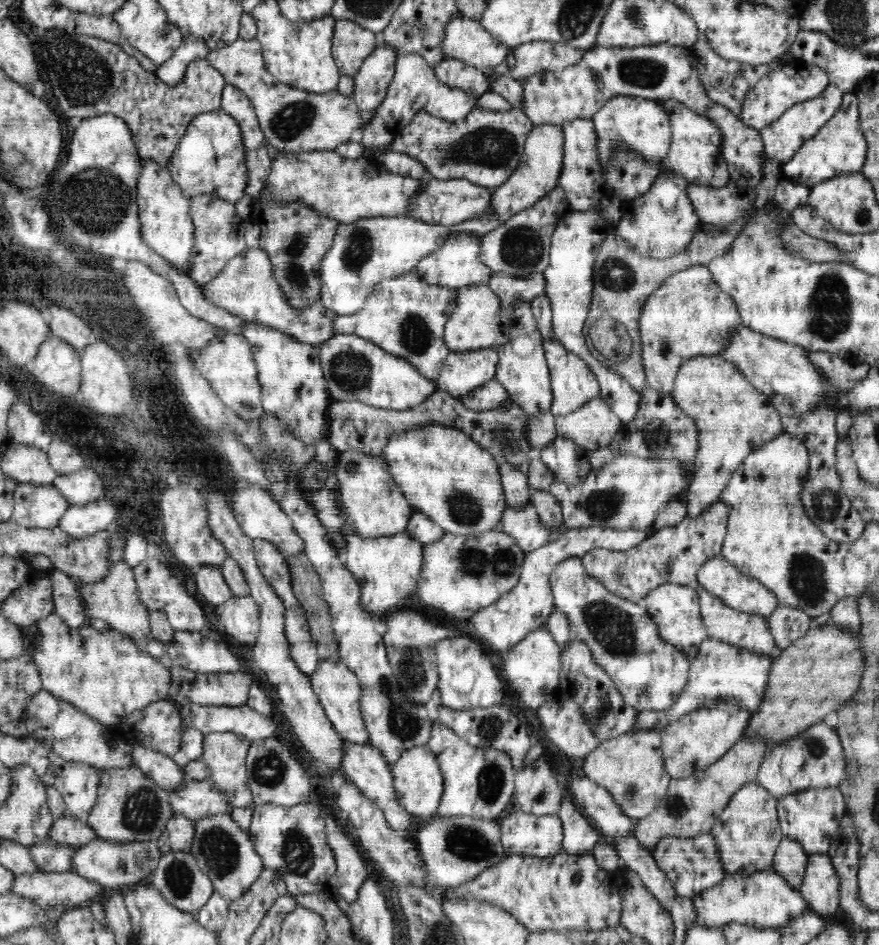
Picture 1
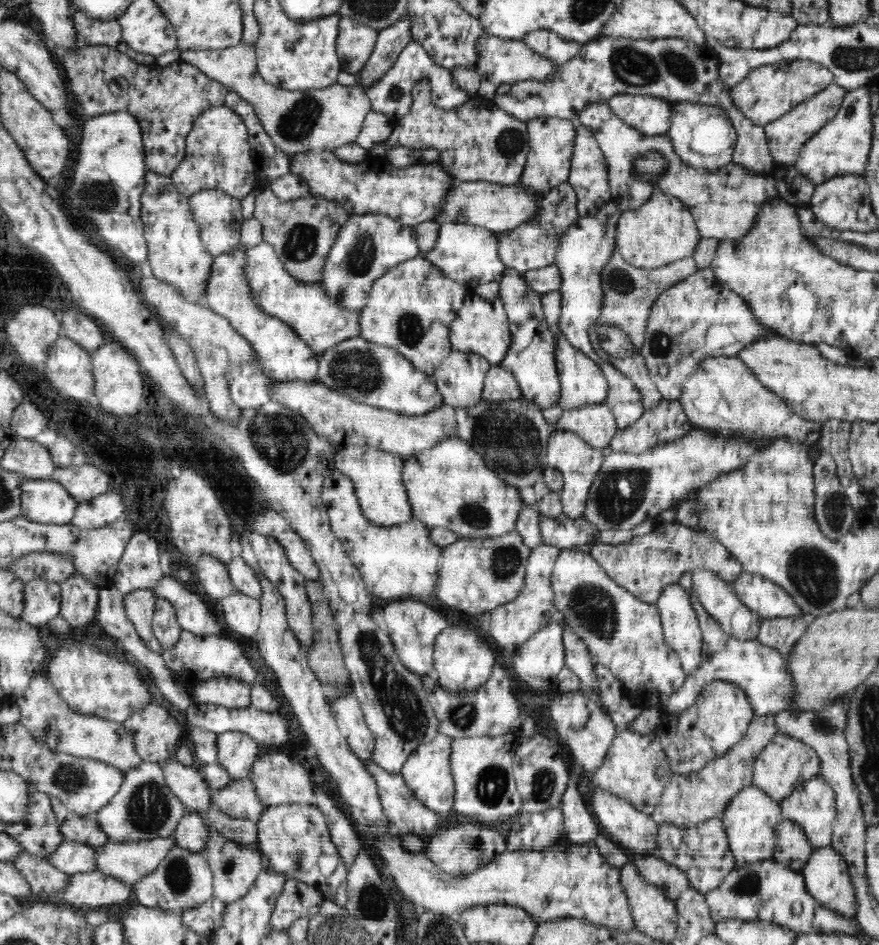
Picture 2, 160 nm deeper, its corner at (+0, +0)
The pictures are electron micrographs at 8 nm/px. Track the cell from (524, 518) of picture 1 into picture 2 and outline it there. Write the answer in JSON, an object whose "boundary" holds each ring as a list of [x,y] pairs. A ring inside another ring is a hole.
{"boundary":[[[560,514],[557,518],[543,517],[540,520],[540,532],[544,545],[560,548],[584,550],[597,544],[598,530],[589,520],[573,520]]]}

